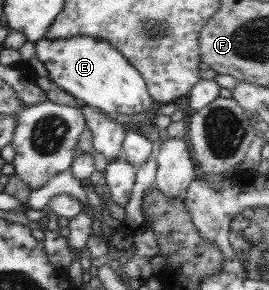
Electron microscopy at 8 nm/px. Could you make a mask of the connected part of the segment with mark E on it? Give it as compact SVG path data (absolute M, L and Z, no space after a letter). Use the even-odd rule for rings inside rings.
M88 35L67 39L39 39L35 57L43 62L53 86L74 96L80 103L100 109L103 113L135 115L156 106L148 94L143 76L111 42Z

